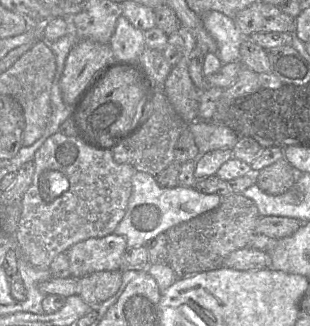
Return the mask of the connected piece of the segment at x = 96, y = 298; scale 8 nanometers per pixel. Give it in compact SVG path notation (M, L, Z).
M100 271L77 279L78 296L88 305L95 307L111 298L122 283L120 271Z

